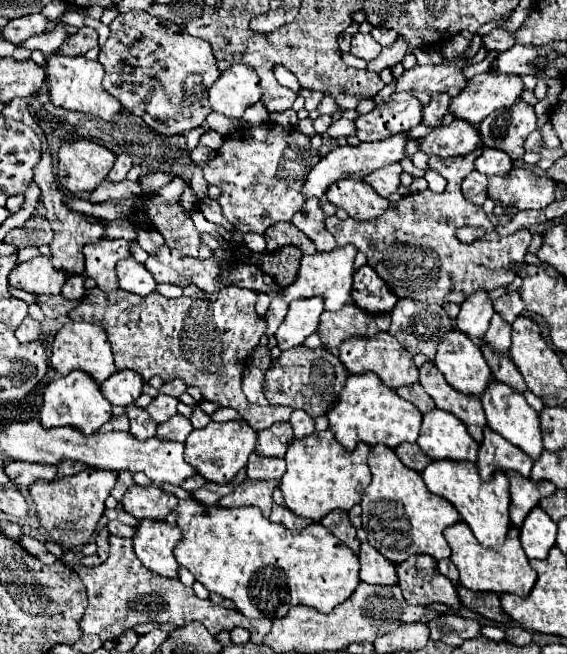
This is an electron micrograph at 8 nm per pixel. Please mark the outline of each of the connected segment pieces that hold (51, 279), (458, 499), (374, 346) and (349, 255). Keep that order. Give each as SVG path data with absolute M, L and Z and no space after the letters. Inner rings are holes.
M37 256L33 260L19 262L9 274L9 284L13 288L45 296L59 294L65 280L67 274L63 270L55 270L49 256Z
M439 460L431 462L423 472L421 472L427 488L441 496L447 498L457 512L461 514L461 520L467 522L475 538L483 548L491 550L501 550L507 532L511 530L511 518L509 518L509 480L505 472L497 472L489 482L483 482L477 474L477 466L471 462L449 462L449 460Z
M379 332L375 338L345 340L345 344L339 348L339 360L345 364L347 372L351 372L351 374L365 374L365 372L377 374L381 378L381 382L385 386L389 386L391 390L419 382L419 370L413 364L413 356L389 332Z
M335 248L333 252L317 252L313 256L301 258L301 268L297 280L281 290L281 296L285 302L309 298L309 296L321 296L325 302L325 310L341 310L341 306L351 302L351 284L353 284L353 260L355 260L355 248Z

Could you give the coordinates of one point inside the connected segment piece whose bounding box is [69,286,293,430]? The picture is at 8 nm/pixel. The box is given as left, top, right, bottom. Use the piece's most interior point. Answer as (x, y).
(205, 340)

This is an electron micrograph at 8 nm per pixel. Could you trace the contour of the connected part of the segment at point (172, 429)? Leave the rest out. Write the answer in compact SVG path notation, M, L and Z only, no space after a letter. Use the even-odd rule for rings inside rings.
M175 414L173 418L169 418L167 422L157 426L157 438L161 440L175 440L175 442L185 442L185 438L189 436L189 432L193 430L191 422L185 416Z

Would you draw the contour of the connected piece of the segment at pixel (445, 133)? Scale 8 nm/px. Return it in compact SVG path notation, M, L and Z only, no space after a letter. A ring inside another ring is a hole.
M453 120L449 126L435 128L419 138L419 150L439 158L465 156L477 146L481 146L481 136L477 128L465 120Z

